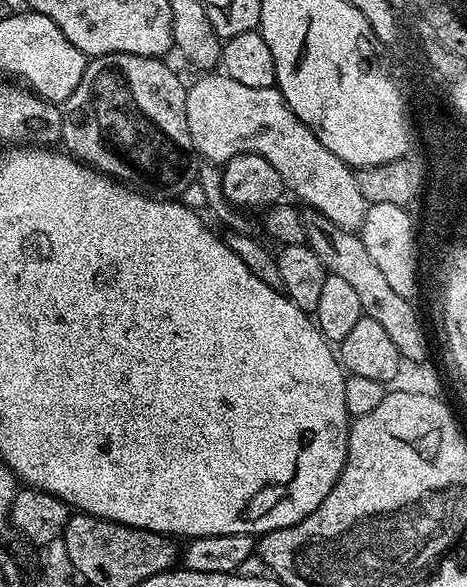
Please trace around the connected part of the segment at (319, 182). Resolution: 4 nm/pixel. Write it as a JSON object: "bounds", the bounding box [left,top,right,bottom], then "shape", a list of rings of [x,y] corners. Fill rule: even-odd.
{"bounds":[185,71,368,230],"shape":[[[207,71],[195,82],[187,85],[185,115],[189,119],[189,135],[195,144],[195,152],[207,161],[226,163],[239,154],[257,154],[273,164],[282,177],[284,188],[301,199],[310,210],[319,212],[334,225],[342,229],[358,230],[367,213],[368,203],[357,185],[356,172],[334,155],[303,123],[285,103],[278,86],[255,88],[244,86],[237,79],[229,79],[222,71]]]}

